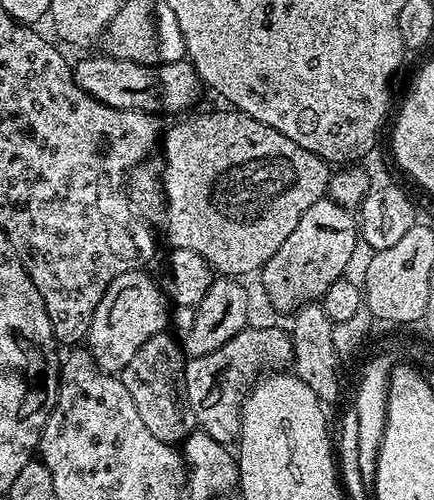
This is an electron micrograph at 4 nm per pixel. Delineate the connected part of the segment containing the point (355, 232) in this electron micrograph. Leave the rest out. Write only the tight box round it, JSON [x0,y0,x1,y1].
[261,197,360,313]

